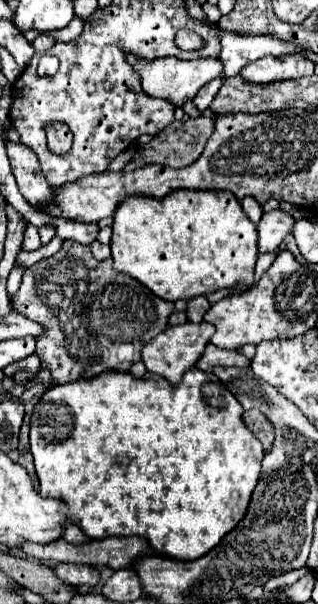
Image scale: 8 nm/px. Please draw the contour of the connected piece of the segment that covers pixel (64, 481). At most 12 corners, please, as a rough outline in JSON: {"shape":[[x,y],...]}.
{"shape":[[107,371],[31,415],[43,497],[175,561],[261,475],[243,407]]}

